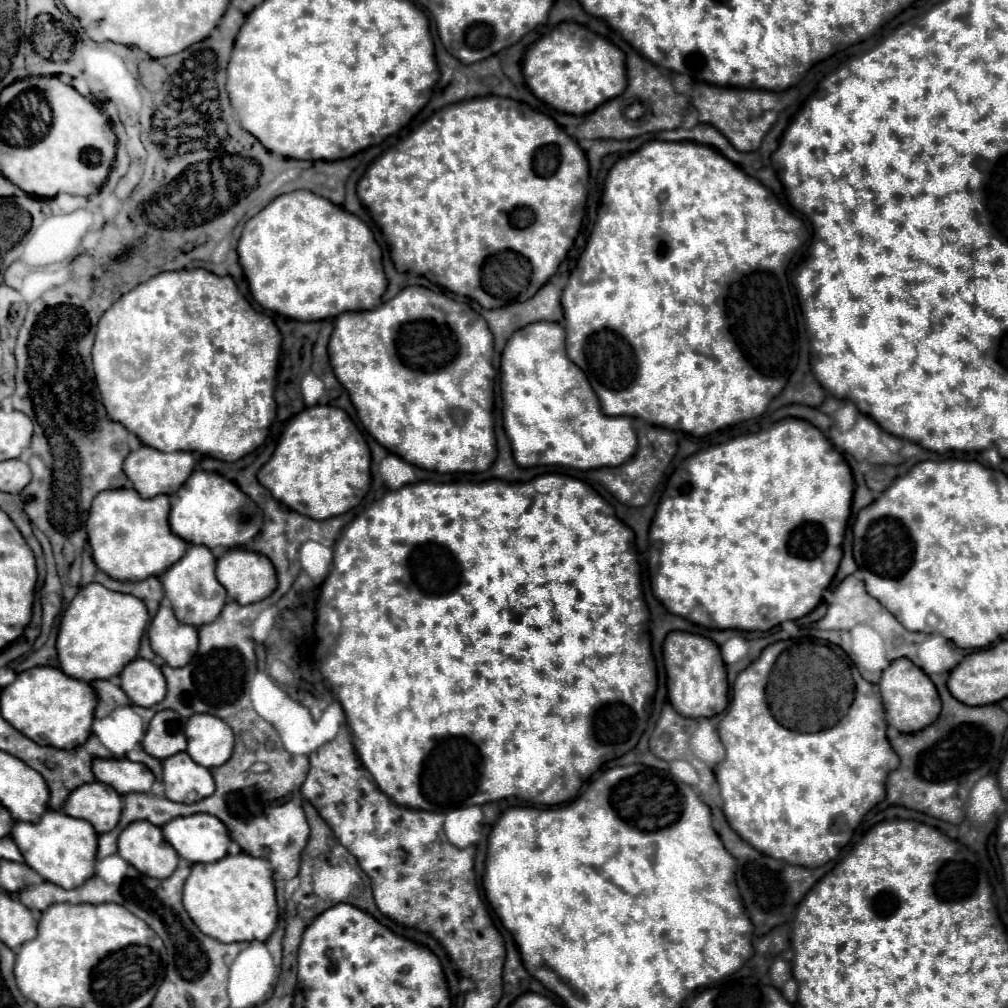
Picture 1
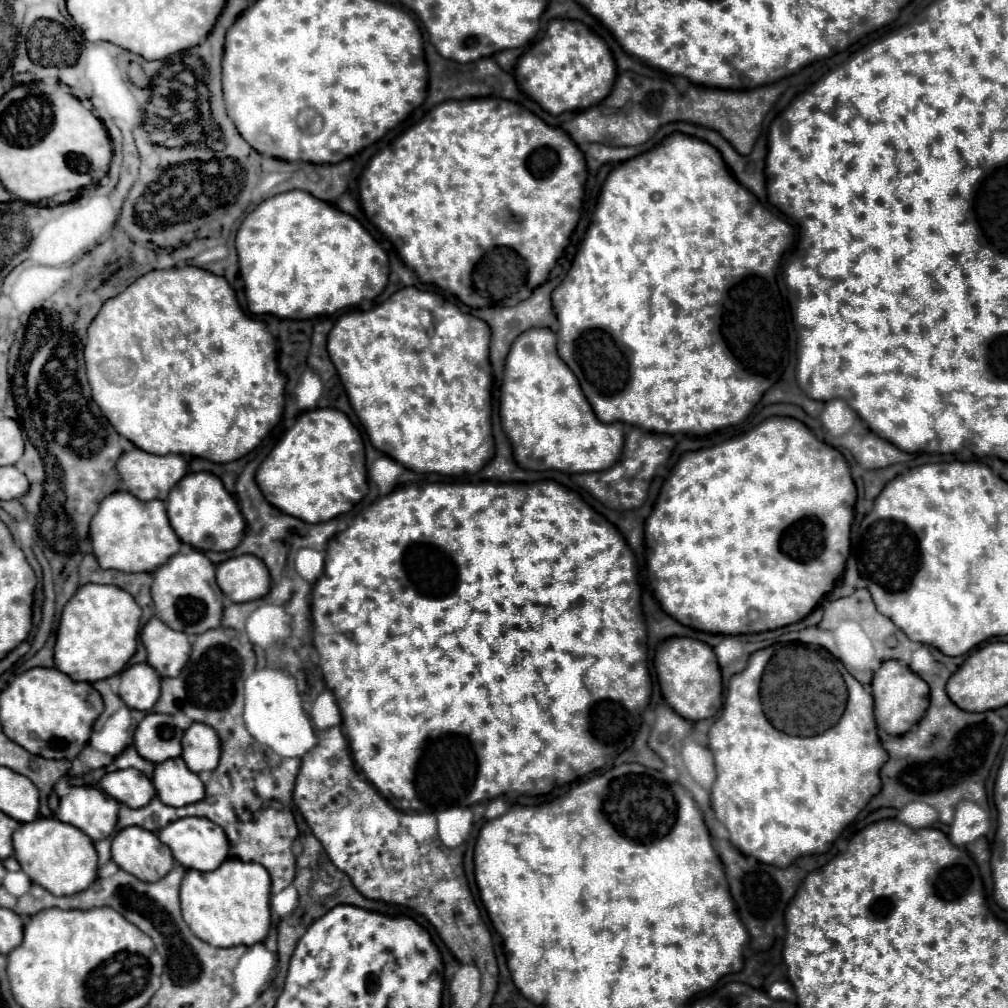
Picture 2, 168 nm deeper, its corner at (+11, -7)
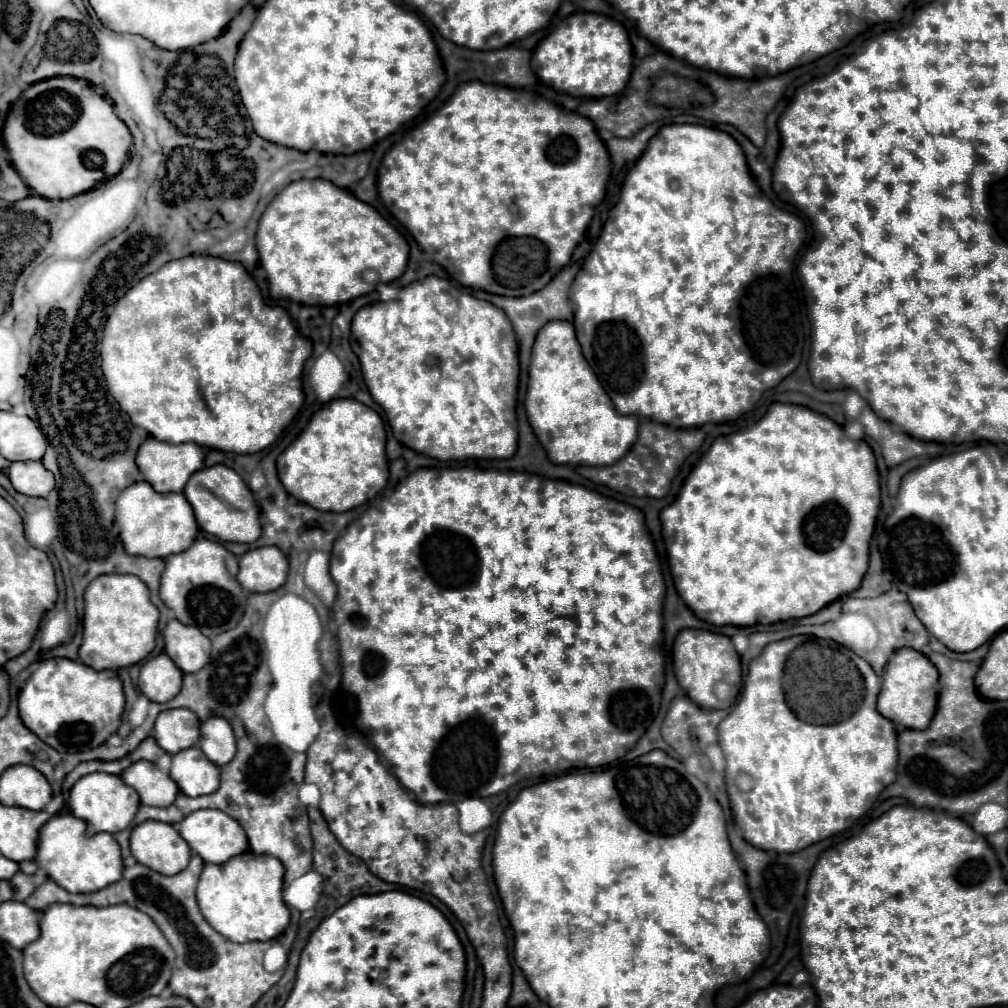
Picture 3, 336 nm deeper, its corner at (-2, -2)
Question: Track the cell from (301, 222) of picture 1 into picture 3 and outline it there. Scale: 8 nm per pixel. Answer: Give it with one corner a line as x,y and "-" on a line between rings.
297,180
283,188
265,208
257,228
257,252
267,272
269,296
273,300
293,300
307,306
335,306
373,292
373,284
365,284
361,274
367,268
379,272
381,282
397,280
407,266
409,246
403,236
379,216
379,212
357,200
349,190
341,190
329,180

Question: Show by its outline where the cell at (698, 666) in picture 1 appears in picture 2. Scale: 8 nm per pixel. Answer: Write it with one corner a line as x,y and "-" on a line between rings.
670,637
658,647
654,667
664,699
684,719
710,719
722,707
722,675
710,645
690,637

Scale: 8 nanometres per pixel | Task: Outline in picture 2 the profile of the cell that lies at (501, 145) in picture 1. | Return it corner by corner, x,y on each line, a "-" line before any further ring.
500,97
444,101
444,103
436,105
434,109
430,109
420,123
416,123
412,129
408,129
404,135
400,135
388,149
378,153
370,161
366,171
362,173
362,177
360,177
360,203
366,211
366,215
370,217
370,221
374,225
378,225
378,229
392,243
396,241
396,249
398,249
402,261
410,269
414,269
416,275
424,283
434,283
440,289
450,291
462,303
466,303
470,307
486,307
486,305
502,305
504,303
506,307
510,307
510,305
516,305
516,303
528,299
532,295
532,291
548,279
552,267
556,265
558,257
566,249
570,235
580,219
584,183
588,177
584,153
578,149
576,143
572,143
570,135
564,129
550,127
540,117
536,117
534,113
524,109
522,105
508,101
508,99
500,99

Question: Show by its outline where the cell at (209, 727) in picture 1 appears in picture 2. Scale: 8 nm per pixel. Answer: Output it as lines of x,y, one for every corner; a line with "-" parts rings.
192,723
182,737
182,759
194,773
212,771
220,759
220,739
206,723

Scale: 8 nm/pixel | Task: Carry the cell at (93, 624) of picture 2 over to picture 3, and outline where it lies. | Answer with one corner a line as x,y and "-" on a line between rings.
103,574
85,590
83,642
79,660
93,670
119,670
141,662
153,648
157,636
159,610
149,600
147,586
131,574

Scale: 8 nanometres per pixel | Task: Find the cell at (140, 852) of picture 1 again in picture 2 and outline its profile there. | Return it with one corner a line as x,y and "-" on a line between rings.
126,827
112,841
114,863
142,881
160,881
172,867
174,857
156,833
142,827

